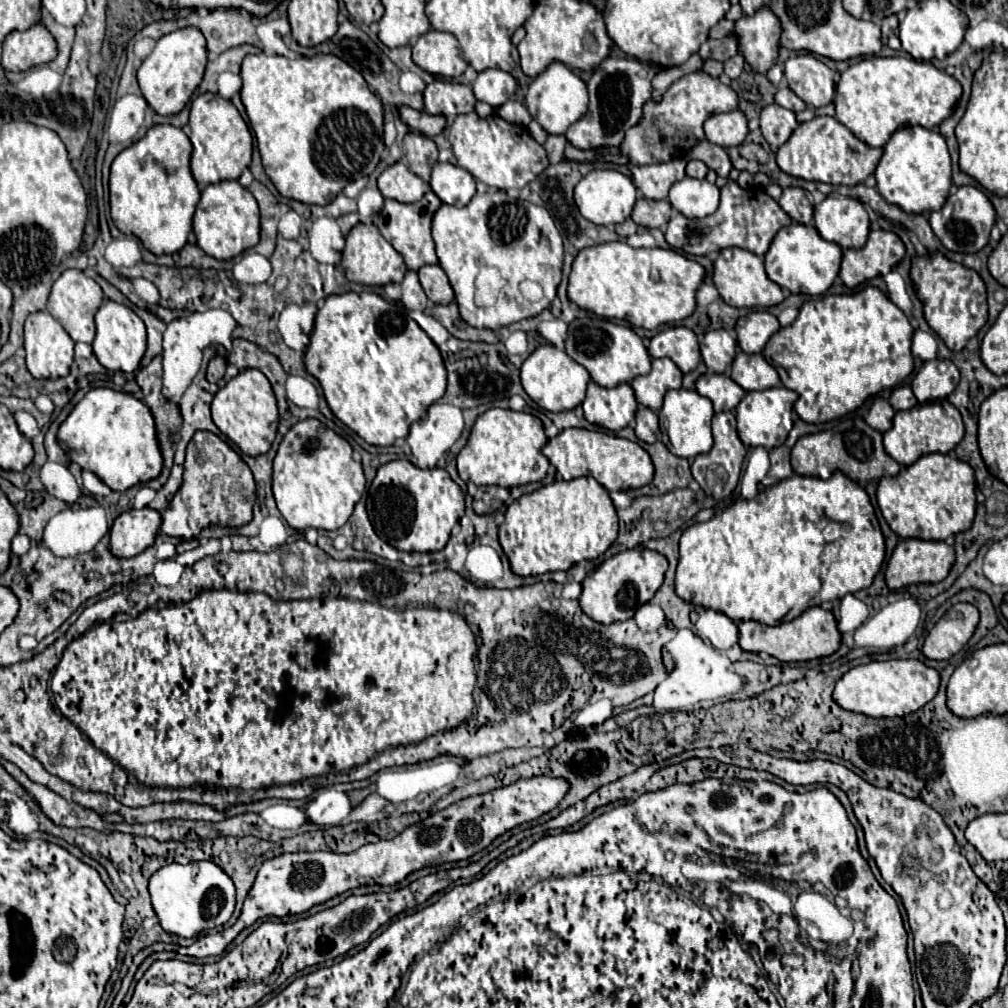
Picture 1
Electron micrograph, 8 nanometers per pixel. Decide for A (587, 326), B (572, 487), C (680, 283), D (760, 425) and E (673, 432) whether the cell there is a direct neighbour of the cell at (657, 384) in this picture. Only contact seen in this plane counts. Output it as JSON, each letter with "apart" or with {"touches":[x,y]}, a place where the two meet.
{"A":{"touches":[643,374]},"B":"apart","C":"apart","D":"apart","E":{"touches":[665,394]}}

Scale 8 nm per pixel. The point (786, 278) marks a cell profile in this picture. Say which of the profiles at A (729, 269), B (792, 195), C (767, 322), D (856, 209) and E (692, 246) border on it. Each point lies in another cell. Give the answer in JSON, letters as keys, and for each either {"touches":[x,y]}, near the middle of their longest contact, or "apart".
{"A":{"touches":[770,278]},"B":{"touches":[802,223]},"C":"apart","D":{"touches":[824,238]},"E":{"touches":[774,236]}}

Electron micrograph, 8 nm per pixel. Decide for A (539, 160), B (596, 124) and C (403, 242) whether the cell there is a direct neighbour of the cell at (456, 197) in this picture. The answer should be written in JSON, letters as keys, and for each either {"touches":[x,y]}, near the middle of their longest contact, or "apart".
{"A":{"touches":[468,171]},"B":"apart","C":{"touches":[436,195]}}

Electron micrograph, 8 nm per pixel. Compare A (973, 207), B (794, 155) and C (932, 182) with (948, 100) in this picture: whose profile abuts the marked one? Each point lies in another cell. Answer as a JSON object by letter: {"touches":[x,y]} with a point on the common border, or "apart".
{"A":"apart","B":{"touches":[854,134]},"C":{"touches":[909,126]}}

